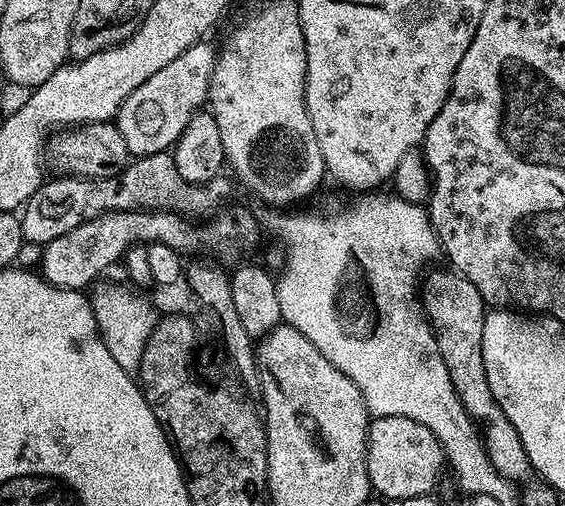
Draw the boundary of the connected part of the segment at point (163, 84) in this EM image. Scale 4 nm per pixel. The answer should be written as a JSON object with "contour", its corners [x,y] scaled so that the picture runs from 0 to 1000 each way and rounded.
{"contour":[[[358,77],[331,93],[324,109],[303,117],[296,132],[281,132],[260,164],[246,164],[246,172],[239,172],[204,233],[211,267],[218,267],[218,277],[225,281],[230,312],[290,302],[312,289],[338,235],[368,202],[370,166],[386,111],[386,99],[377,99],[370,77]]]}

